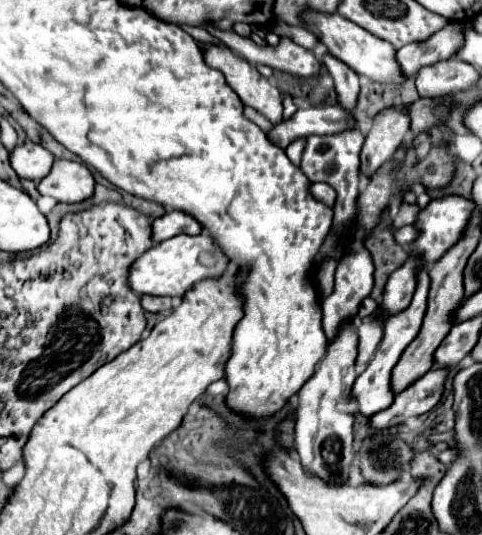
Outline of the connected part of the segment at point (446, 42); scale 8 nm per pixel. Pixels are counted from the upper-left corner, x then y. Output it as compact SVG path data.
M449 22L443 30L435 32L429 40L407 44L397 50L395 60L405 76L415 76L419 68L427 64L435 64L437 60L449 60L455 56L455 48L459 48L463 34L461 24Z

